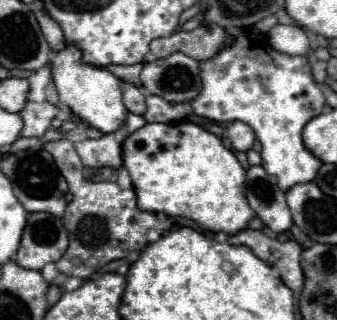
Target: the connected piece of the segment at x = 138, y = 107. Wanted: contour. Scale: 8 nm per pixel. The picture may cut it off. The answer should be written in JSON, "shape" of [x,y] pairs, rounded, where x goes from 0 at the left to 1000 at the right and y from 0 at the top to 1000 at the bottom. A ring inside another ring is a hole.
{"shape":[[[362,259],[362,297],[368,297],[368,328],[386,353],[427,359],[433,309],[427,309],[427,291],[409,272],[398,272],[386,259]]]}

